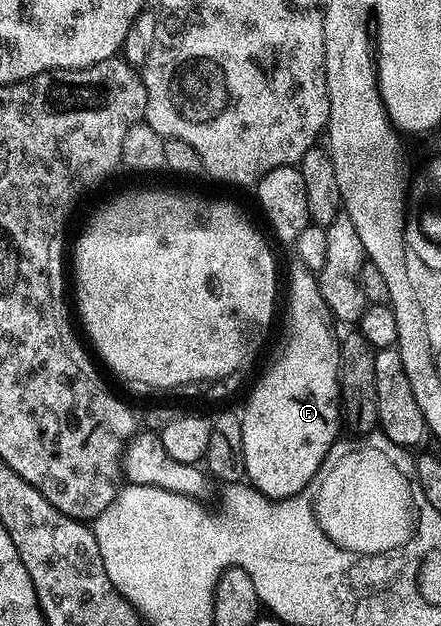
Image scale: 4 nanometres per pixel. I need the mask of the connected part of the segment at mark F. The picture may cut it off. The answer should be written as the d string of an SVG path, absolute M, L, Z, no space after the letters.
M302 273L302 278L297 278L289 286L289 339L285 342L285 347L281 350L281 355L273 362L273 367L258 380L253 386L253 391L249 394L249 399L245 402L245 410L240 411L241 423L243 424L243 460L245 461L245 478L248 485L256 488L261 494L266 494L268 498L290 498L298 494L319 472L319 468L330 457L329 449L333 446L333 441L337 438L337 433L343 430L343 415L341 413L341 338L333 335L335 319L327 304L323 300L321 283L312 273Z

